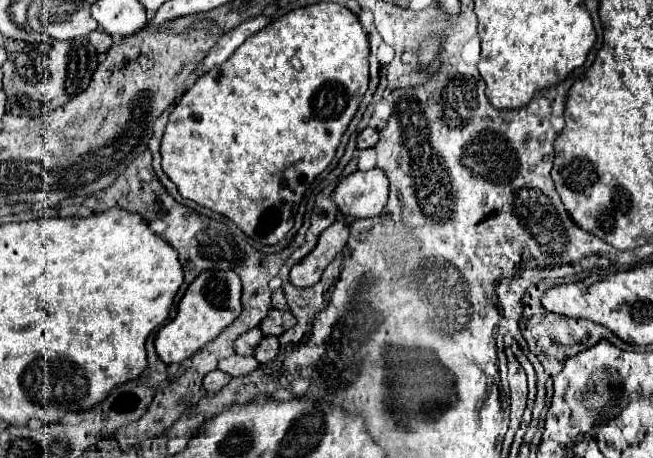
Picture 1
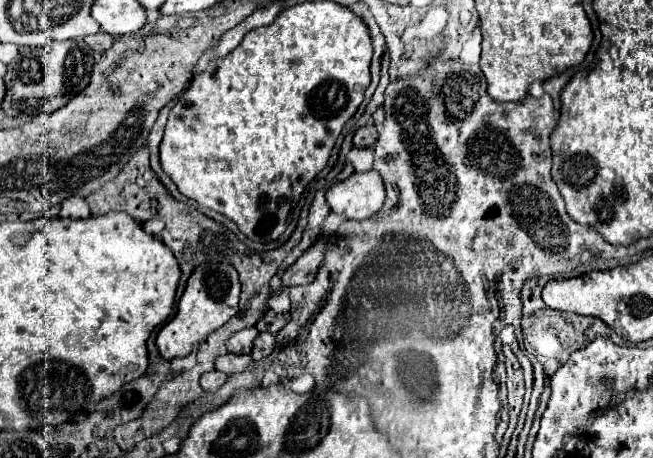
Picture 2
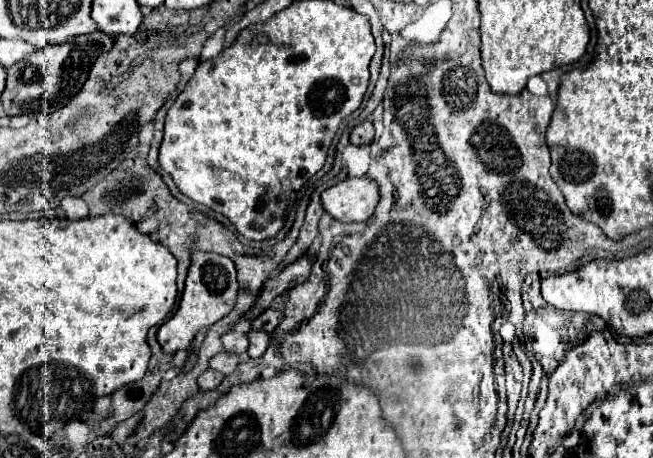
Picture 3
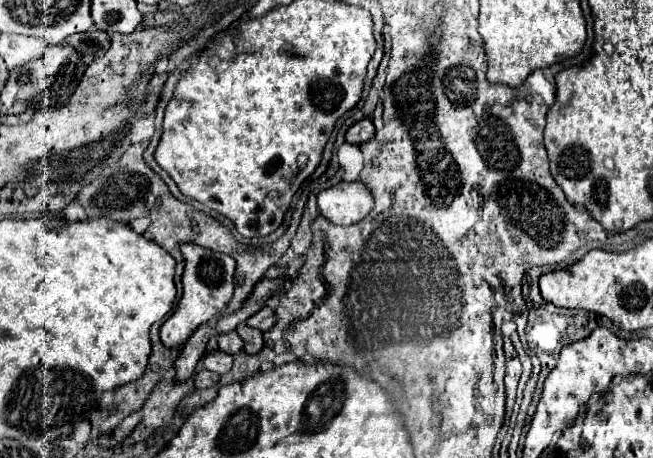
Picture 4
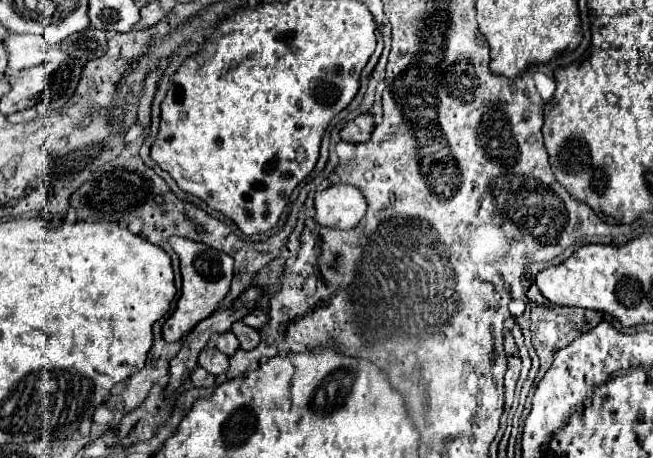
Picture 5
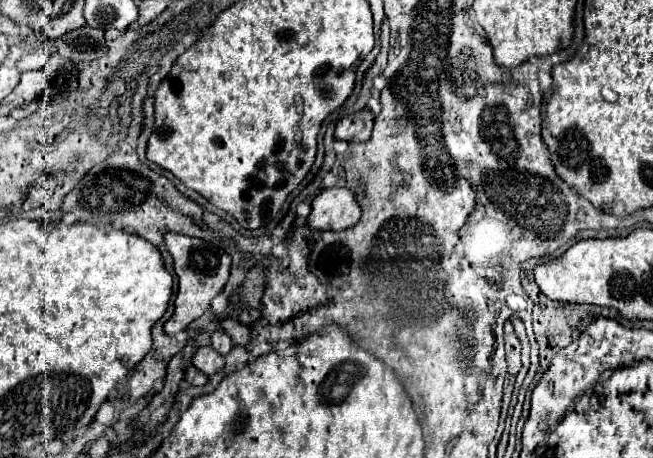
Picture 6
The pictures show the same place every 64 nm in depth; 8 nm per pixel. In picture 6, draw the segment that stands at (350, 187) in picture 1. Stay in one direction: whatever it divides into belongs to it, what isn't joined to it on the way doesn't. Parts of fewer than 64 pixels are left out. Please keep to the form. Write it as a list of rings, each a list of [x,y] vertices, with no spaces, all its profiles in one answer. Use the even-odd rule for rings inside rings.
[[[328,188],[314,196],[308,226],[314,230],[346,230],[360,220],[360,206],[348,188]]]

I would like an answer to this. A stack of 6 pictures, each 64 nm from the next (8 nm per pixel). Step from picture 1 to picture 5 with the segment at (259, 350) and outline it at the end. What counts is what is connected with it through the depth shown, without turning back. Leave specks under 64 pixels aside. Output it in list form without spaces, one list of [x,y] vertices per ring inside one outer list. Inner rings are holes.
[[[242,320],[234,322],[234,324],[232,324],[232,328],[230,328],[230,332],[234,332],[234,336],[238,338],[238,342],[240,342],[240,348],[242,348],[242,350],[254,350],[254,348],[258,346],[258,342],[260,342],[258,332],[256,332],[254,328],[246,326]]]

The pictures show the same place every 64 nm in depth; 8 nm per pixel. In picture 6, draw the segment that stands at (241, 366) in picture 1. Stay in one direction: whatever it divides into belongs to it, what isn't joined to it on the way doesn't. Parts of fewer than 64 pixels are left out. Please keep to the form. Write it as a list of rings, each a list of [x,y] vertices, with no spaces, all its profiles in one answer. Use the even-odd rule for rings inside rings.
[[[200,346],[196,350],[196,354],[192,356],[192,364],[204,372],[206,376],[212,376],[216,370],[220,370],[224,366],[224,358],[210,346]]]

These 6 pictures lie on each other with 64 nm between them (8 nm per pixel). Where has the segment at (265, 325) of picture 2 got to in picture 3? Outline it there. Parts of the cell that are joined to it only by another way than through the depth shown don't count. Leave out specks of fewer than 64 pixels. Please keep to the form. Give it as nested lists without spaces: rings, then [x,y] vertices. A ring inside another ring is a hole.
[[[268,308],[268,310],[264,310],[260,316],[256,316],[256,318],[252,320],[252,328],[254,328],[254,330],[264,330],[264,332],[272,334],[274,328],[276,328],[280,322],[282,322],[282,312],[278,312],[278,310],[274,310],[274,308]]]

